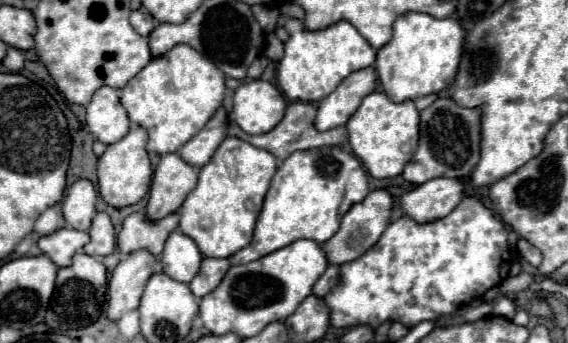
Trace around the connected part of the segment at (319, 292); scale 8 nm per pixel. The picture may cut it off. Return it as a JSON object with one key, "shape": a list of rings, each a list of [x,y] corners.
{"shape":[[[329,264],[329,268],[325,270],[325,274],[317,280],[317,284],[313,286],[313,294],[315,296],[325,296],[325,294],[329,294],[329,290],[331,290],[331,280],[335,278],[335,274],[339,274],[339,266],[337,264]]]}

